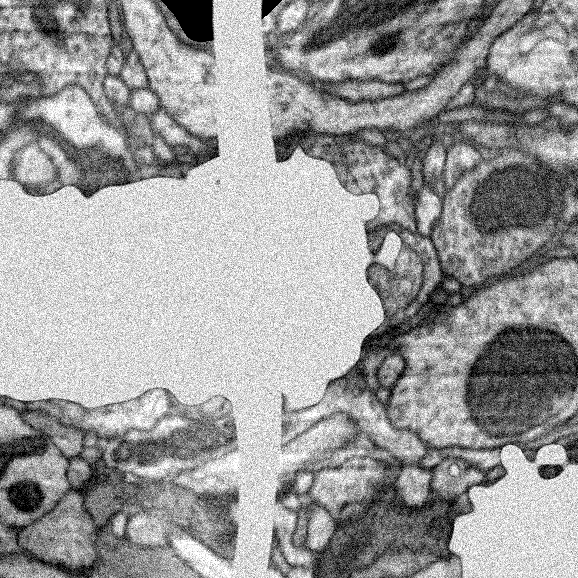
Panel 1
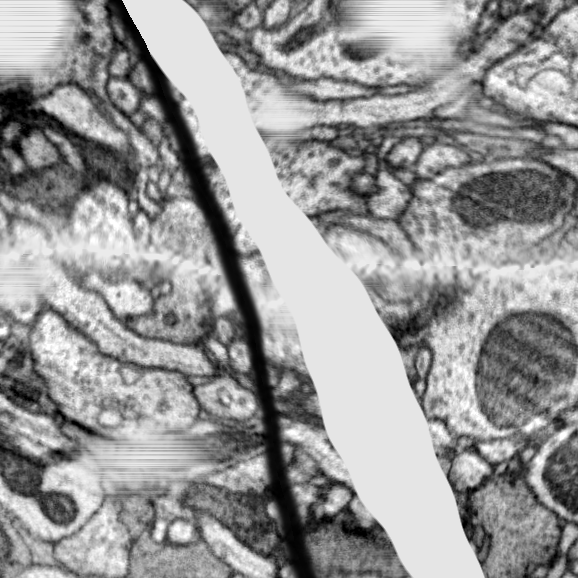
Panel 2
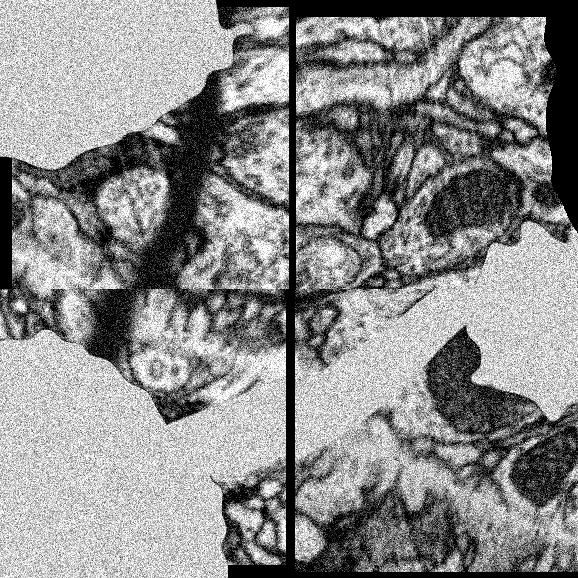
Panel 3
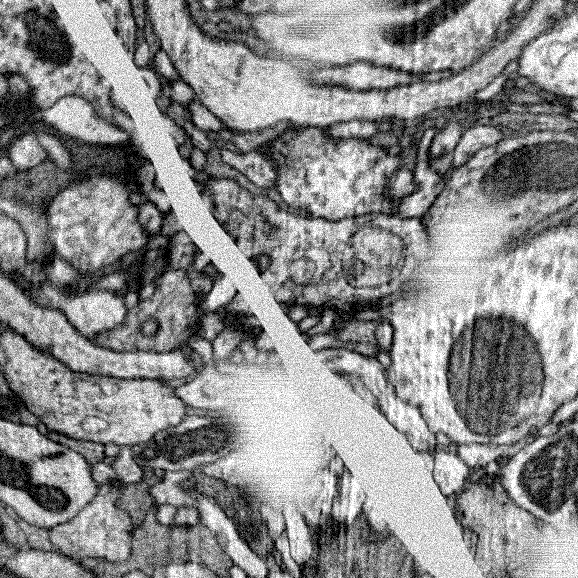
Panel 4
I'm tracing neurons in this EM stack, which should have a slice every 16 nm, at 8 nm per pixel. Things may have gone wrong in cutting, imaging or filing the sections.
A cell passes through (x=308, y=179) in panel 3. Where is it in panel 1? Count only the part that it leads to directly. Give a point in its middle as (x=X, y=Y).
(x=349, y=183)

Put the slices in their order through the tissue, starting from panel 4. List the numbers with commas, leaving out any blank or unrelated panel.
4, 2, 3, 1

